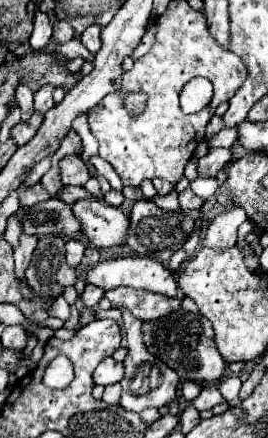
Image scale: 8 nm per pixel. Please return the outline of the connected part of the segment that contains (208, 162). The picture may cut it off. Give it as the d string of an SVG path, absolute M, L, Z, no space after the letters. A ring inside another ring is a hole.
M224 148L210 150L198 162L198 176L200 178L214 178L228 164L230 158L232 158L232 152L230 150L224 150Z

